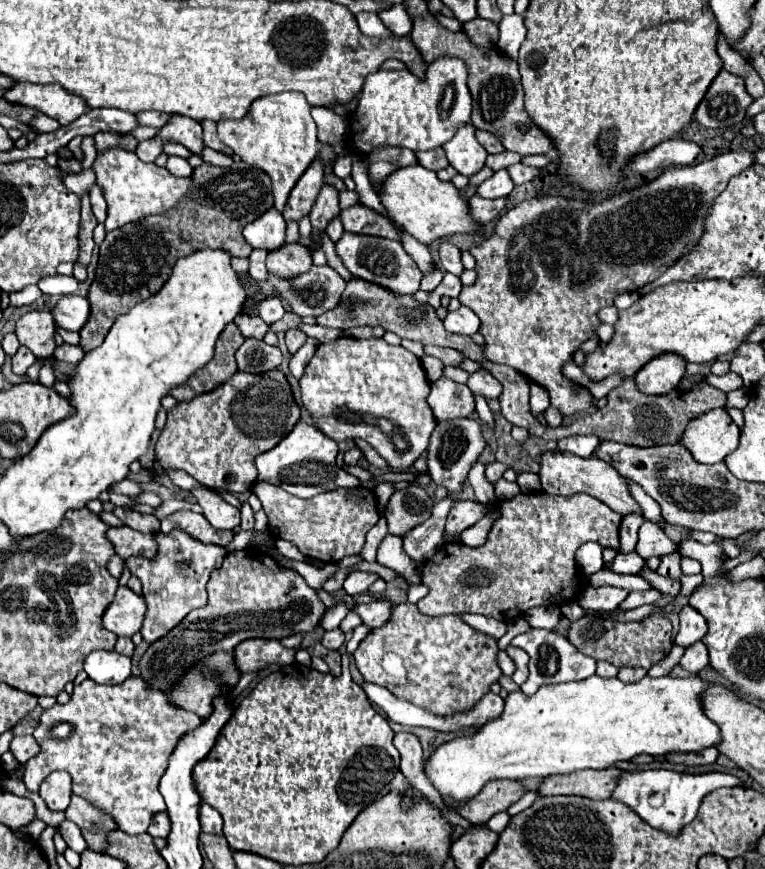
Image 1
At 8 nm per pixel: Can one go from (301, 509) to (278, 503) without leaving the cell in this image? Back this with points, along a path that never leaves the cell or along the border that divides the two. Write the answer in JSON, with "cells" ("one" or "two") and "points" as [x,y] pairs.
{"cells":"one","points":[[285,508]]}

